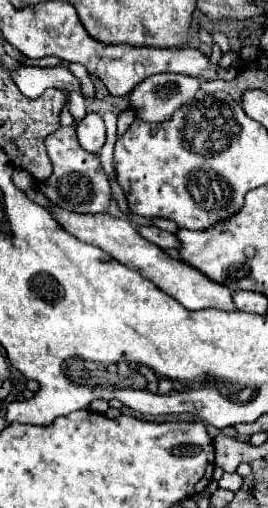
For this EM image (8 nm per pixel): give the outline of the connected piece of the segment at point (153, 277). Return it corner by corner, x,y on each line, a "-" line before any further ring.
57,205
51,207
49,213
55,217
55,221
65,231
69,231
69,235
77,237
79,241
85,241
89,245
95,245
95,247
103,249
115,261
119,261
125,267
141,273
145,279
153,281
161,291
165,291
173,299
177,299
187,309
207,309
207,307
213,307
213,309
223,309
223,311
235,311
235,305
233,305
233,299
231,299
231,291
225,285
219,285
219,283
207,279
197,269
185,265
185,263
181,263
177,259
171,259
155,243
143,239
129,219
125,219
125,217
117,219
117,217
107,215
107,213
99,213
99,215
73,213
73,211
61,209

